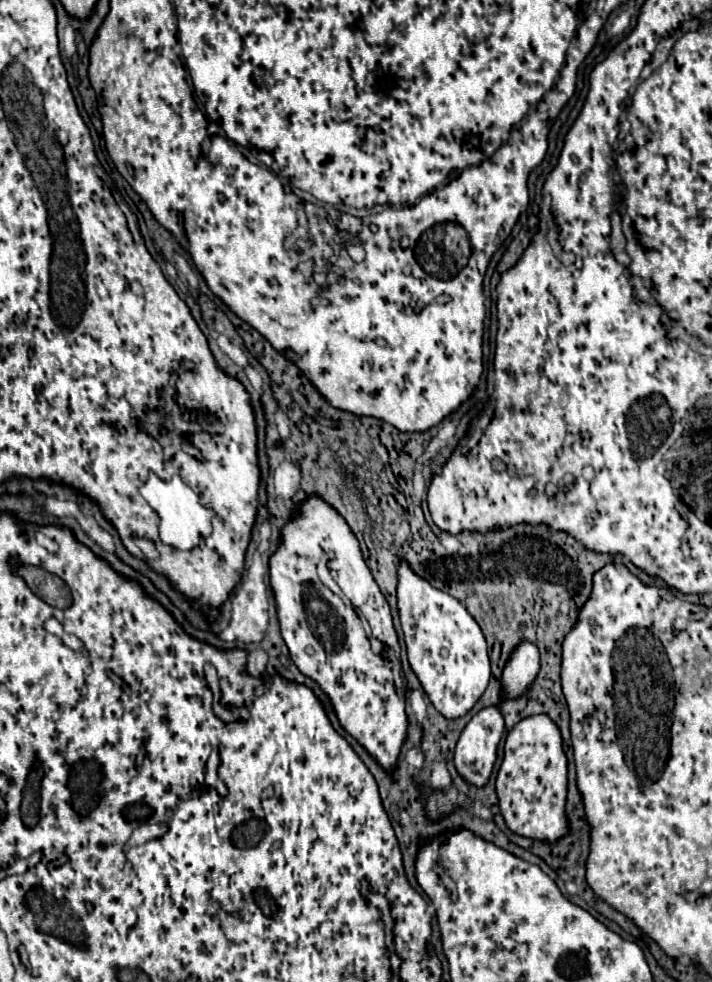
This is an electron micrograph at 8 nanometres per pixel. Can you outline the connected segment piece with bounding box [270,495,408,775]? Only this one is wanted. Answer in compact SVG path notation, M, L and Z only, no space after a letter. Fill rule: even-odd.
M308 497L300 507L300 515L284 525L280 547L270 557L270 585L276 599L282 637L294 665L328 695L346 733L350 733L378 765L392 775L408 735L406 697L402 697L394 685L392 661L386 655L370 651L370 641L366 639L358 611L366 617L372 635L382 641L386 649L398 647L398 635L388 601L362 559L358 539L348 523L320 497ZM324 553L330 555L328 569L342 589L344 599L324 587L316 575L316 565Z

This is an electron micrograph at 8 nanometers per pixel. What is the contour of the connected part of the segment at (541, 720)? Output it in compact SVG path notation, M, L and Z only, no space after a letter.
M530 715L512 727L504 743L504 761L496 775L500 813L508 829L516 835L556 843L568 831L564 803L568 795L568 761L562 749L560 729L548 715Z

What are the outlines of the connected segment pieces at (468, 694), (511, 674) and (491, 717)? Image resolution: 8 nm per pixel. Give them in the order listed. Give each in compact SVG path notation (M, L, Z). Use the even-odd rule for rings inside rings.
M406 563L398 569L398 609L408 649L408 663L432 705L446 717L466 715L490 681L490 659L484 633L466 607L448 593L416 577Z
M522 639L508 657L504 671L502 671L502 693L504 697L516 697L524 695L528 687L534 683L536 675L540 671L540 653L538 647L526 639Z
M486 707L482 711L478 711L470 723L464 727L458 745L456 745L456 753L454 753L454 765L458 769L458 773L472 785L482 787L488 779L490 773L494 769L494 761L496 761L496 749L500 743L500 737L504 733L504 717L500 715L498 707Z

